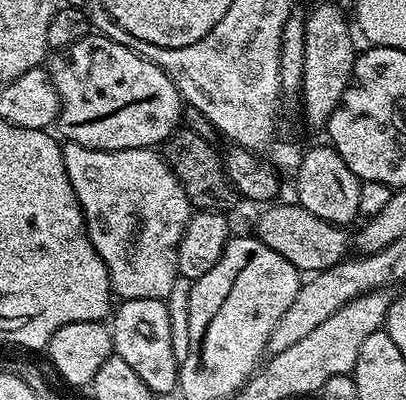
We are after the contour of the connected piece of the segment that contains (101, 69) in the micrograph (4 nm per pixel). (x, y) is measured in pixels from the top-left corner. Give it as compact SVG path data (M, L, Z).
M89 32L85 38L78 40L78 44L70 44L67 50L53 53L50 61L47 63L46 69L52 75L52 82L56 86L56 93L60 95L58 127L60 126L61 135L59 134L59 137L74 144L82 144L91 150L142 150L155 147L157 144L163 144L167 142L171 134L176 133L178 127L181 125L180 117L183 116L184 110L186 111L186 103L181 98L178 88L172 83L170 76L165 74L162 68L158 68L150 60L138 56L130 48L126 48L122 44L114 44L114 40L104 37L102 34Z

